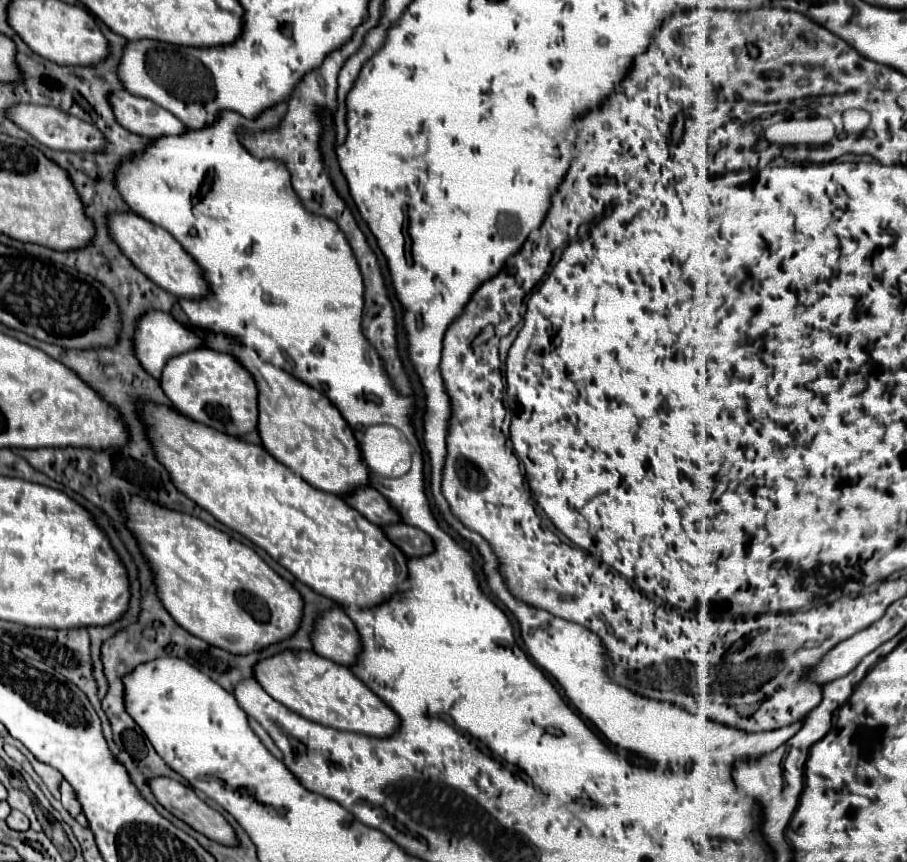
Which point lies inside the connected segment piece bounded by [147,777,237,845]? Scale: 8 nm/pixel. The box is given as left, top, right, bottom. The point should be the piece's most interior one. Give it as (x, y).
(177, 798)

